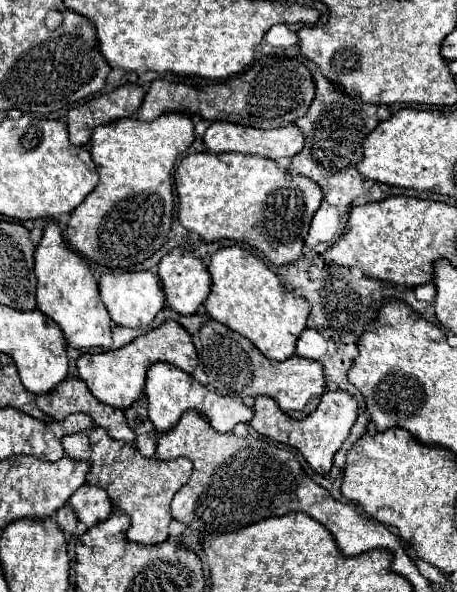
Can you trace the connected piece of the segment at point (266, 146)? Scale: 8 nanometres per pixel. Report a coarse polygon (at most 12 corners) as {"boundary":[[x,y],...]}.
{"boundary":[[213,121],[203,135],[213,153],[269,159],[303,149],[295,125],[277,129]]}

